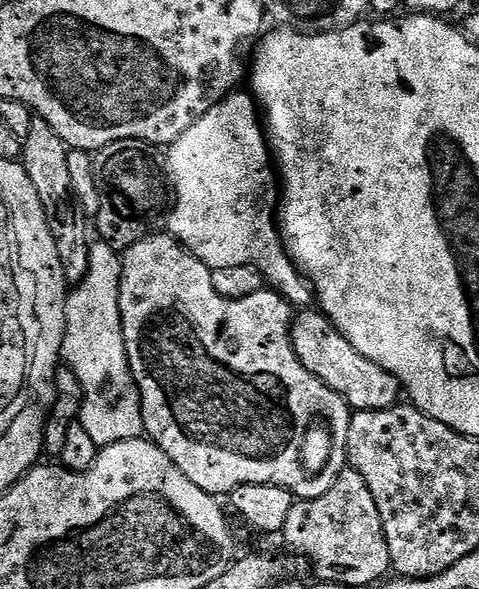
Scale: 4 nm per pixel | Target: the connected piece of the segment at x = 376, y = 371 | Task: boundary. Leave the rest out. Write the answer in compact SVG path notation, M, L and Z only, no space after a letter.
M302 310L293 317L290 325L290 337L296 354L304 366L320 382L327 384L336 394L340 394L349 402L351 409L359 412L368 410L384 410L393 408L404 396L404 389L396 377L388 374L376 362L372 362L348 342L348 338L332 323L330 317L318 310Z

